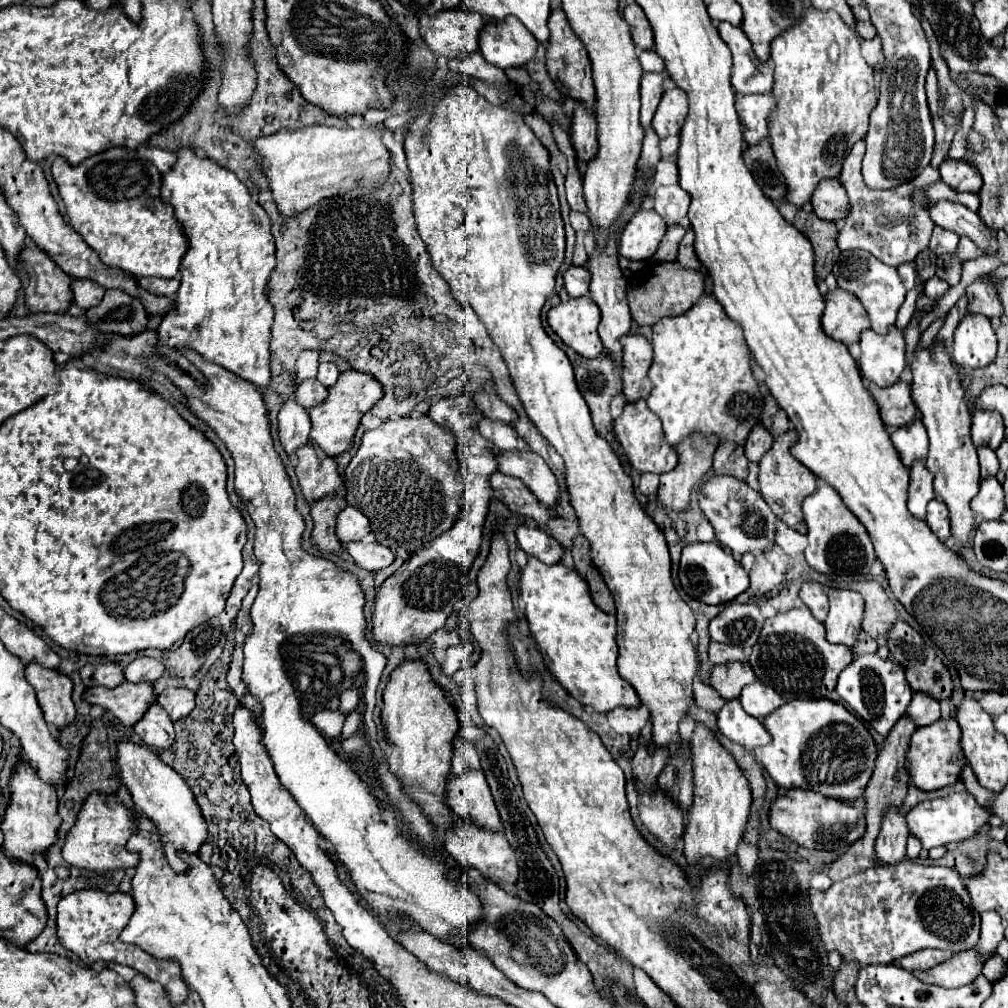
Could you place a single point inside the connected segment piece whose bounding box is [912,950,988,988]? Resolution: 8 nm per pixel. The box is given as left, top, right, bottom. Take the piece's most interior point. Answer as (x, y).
(962, 968)

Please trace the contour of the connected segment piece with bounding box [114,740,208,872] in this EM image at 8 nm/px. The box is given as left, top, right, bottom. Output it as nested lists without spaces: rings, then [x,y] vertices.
[[[118,740],[116,744],[116,776],[128,788],[134,802],[134,810],[156,822],[156,828],[164,840],[164,850],[170,866],[176,872],[186,872],[188,864],[182,860],[180,852],[198,854],[200,846],[206,842],[208,836],[206,820],[200,812],[200,806],[196,804],[196,798],[192,796],[192,790],[188,788],[186,780],[174,768],[164,764],[162,758],[150,748],[134,744],[130,740]]]

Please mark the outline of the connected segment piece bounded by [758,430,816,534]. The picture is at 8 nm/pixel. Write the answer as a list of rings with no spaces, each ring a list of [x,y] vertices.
[[[788,430],[784,434],[780,434],[772,448],[764,454],[764,458],[760,460],[760,494],[762,498],[768,502],[768,506],[774,510],[774,514],[786,522],[790,528],[798,530],[800,534],[806,534],[806,524],[804,524],[804,514],[802,514],[802,502],[804,496],[810,496],[816,490],[816,476],[814,472],[810,472],[804,464],[800,464],[792,454],[790,454],[790,446],[798,440],[796,430]]]

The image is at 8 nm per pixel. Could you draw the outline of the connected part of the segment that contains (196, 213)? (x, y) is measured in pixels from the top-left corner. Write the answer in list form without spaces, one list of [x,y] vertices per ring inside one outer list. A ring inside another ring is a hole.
[[[182,148],[176,156],[178,156],[178,162],[176,162],[174,170],[170,170],[166,176],[162,176],[162,194],[160,194],[160,198],[174,208],[176,220],[178,220],[178,224],[182,226],[184,236],[188,238],[188,252],[184,254],[184,260],[182,260],[182,264],[180,264],[180,282],[182,282],[182,284],[180,284],[178,298],[176,298],[176,312],[170,312],[168,316],[164,316],[162,324],[160,324],[158,330],[156,330],[158,336],[160,336],[162,350],[164,350],[166,354],[172,352],[172,360],[174,360],[182,370],[184,370],[184,364],[186,364],[186,366],[188,366],[188,374],[196,376],[198,380],[202,380],[202,374],[200,374],[200,372],[194,368],[194,364],[182,354],[184,348],[190,348],[190,350],[198,352],[200,356],[204,356],[206,360],[216,362],[216,364],[224,366],[226,370],[230,370],[230,372],[234,372],[234,374],[238,374],[238,376],[244,376],[244,380],[256,384],[256,388],[262,390],[262,388],[266,388],[266,386],[270,384],[270,328],[272,328],[272,318],[274,318],[274,306],[272,306],[272,302],[266,298],[266,284],[268,284],[270,274],[272,274],[274,268],[276,268],[276,246],[274,246],[274,236],[272,236],[272,232],[270,232],[270,218],[268,218],[268,214],[264,212],[264,208],[250,196],[248,188],[236,178],[234,172],[230,172],[230,170],[218,166],[216,162],[212,162],[212,160],[208,160],[208,158],[196,156],[196,154],[194,154],[192,150],[188,150],[188,148]]]

